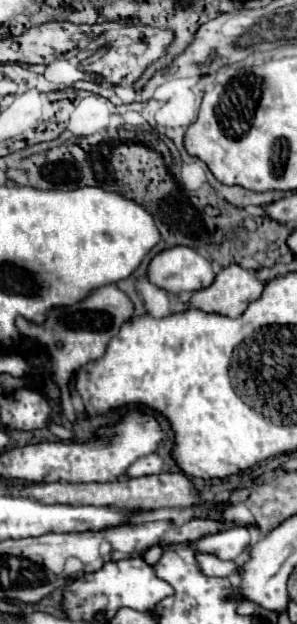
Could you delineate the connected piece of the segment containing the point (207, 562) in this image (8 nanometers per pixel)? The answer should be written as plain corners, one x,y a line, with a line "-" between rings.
196,555
196,561
200,563
200,569
212,577
230,577
232,573
240,573
240,565
234,561
222,561
214,555

